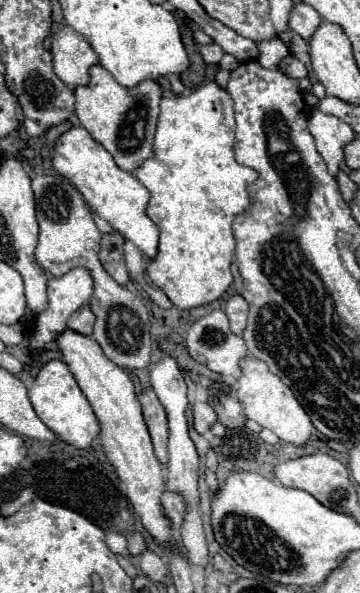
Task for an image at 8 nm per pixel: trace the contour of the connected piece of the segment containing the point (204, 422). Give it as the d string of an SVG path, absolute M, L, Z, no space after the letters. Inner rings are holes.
M198 402L192 406L192 418L194 418L194 430L198 434L204 434L216 422L216 412L206 402Z

